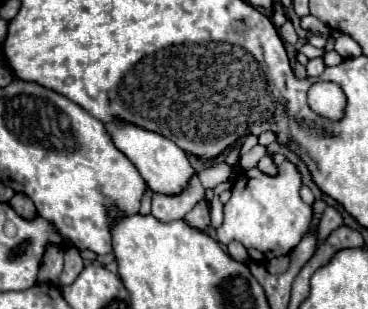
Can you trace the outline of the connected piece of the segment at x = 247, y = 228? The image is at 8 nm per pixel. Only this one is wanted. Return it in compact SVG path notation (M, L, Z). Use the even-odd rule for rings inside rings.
M282 153L272 155L272 159L278 167L276 175L266 175L256 167L238 173L232 185L232 197L224 205L224 223L216 229L220 243L228 245L230 241L240 241L250 259L262 265L272 257L288 255L308 231L312 217L312 207L300 199L302 177L298 167Z

